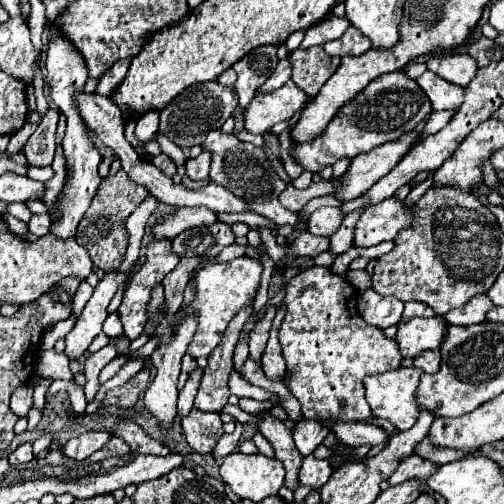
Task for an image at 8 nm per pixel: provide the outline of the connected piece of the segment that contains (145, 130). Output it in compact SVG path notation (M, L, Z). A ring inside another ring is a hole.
M146 111L144 115L138 117L136 137L138 137L142 143L150 141L150 137L158 131L158 117L160 117L158 111Z

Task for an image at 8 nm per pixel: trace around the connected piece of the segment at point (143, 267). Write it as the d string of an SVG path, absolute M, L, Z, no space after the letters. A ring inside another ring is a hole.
M162 239L162 241L150 241L146 245L146 251L144 251L144 263L140 263L136 267L136 271L130 275L130 281L126 285L126 291L124 291L124 299L118 307L118 315L120 315L120 321L124 325L124 333L130 341L138 339L144 331L144 325L148 321L148 305L150 305L150 295L152 295L152 289L156 285L162 283L162 279L178 265L178 255L170 249L172 245L172 239Z

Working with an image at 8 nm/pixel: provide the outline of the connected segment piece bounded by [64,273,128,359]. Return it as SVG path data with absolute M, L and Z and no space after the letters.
M108 273L94 287L94 295L88 299L86 307L82 309L74 329L66 335L66 349L64 349L64 353L70 359L76 359L82 353L86 353L88 345L102 331L102 323L104 323L104 319L108 315L106 307L108 307L110 299L114 297L118 283L124 283L124 281L128 281L128 275L124 275L124 273Z

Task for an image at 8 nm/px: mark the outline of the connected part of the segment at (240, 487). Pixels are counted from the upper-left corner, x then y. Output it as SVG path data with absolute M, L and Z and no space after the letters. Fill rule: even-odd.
M230 453L220 465L222 481L228 483L240 499L250 501L278 495L278 489L284 485L284 473L282 461L268 459L262 453Z

